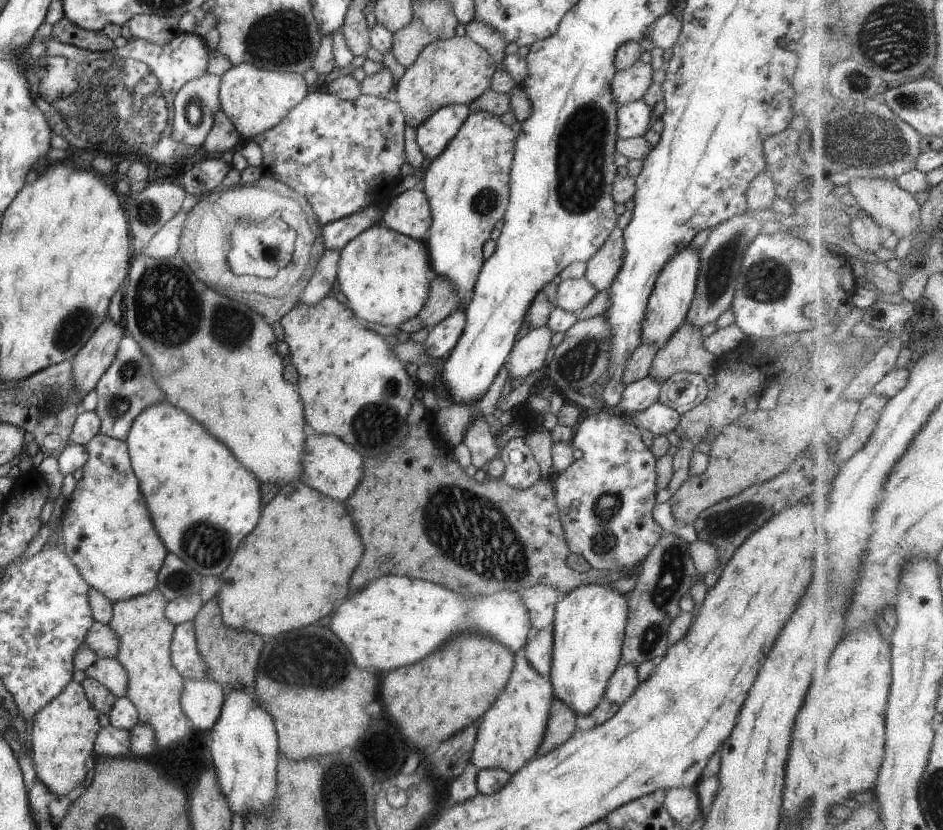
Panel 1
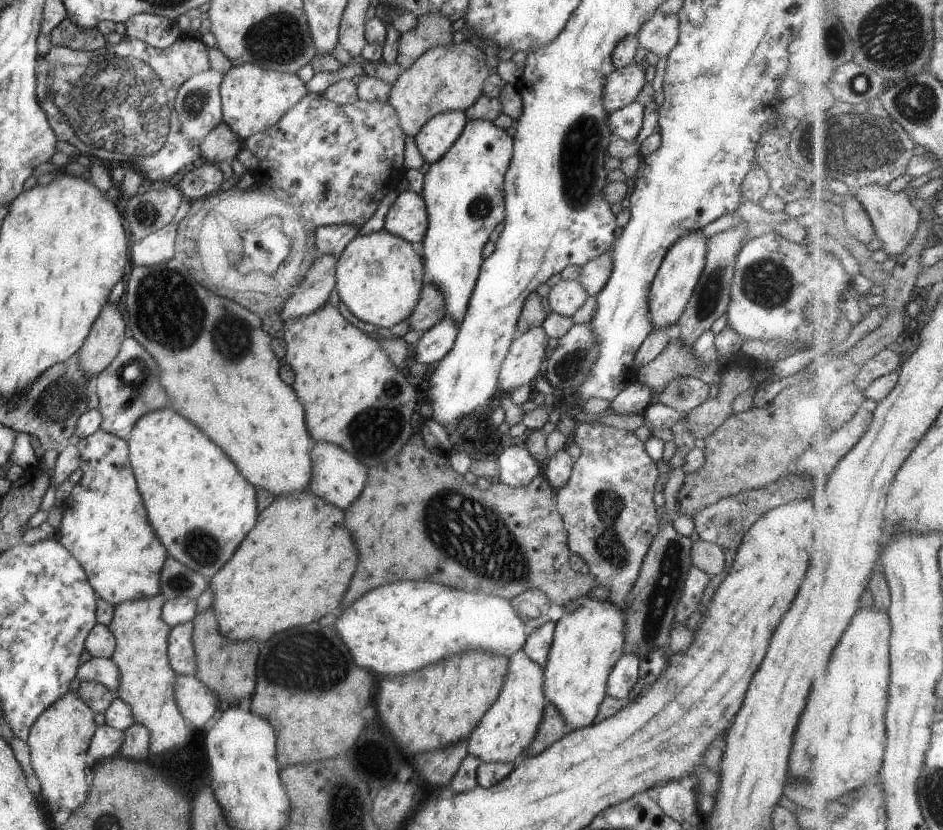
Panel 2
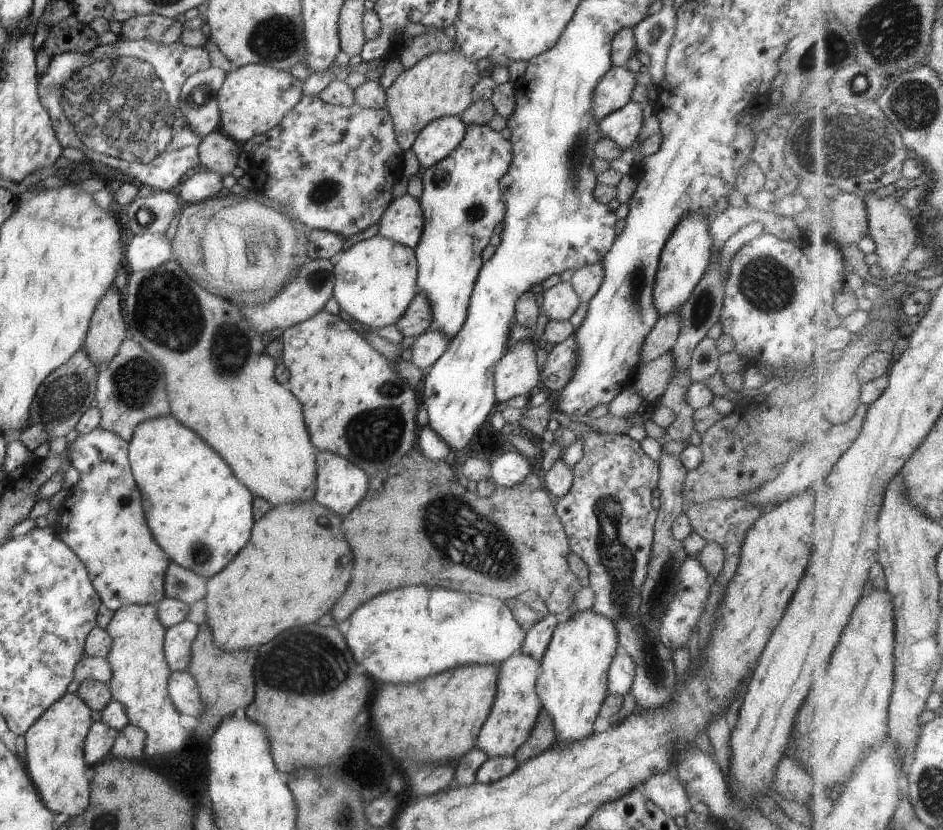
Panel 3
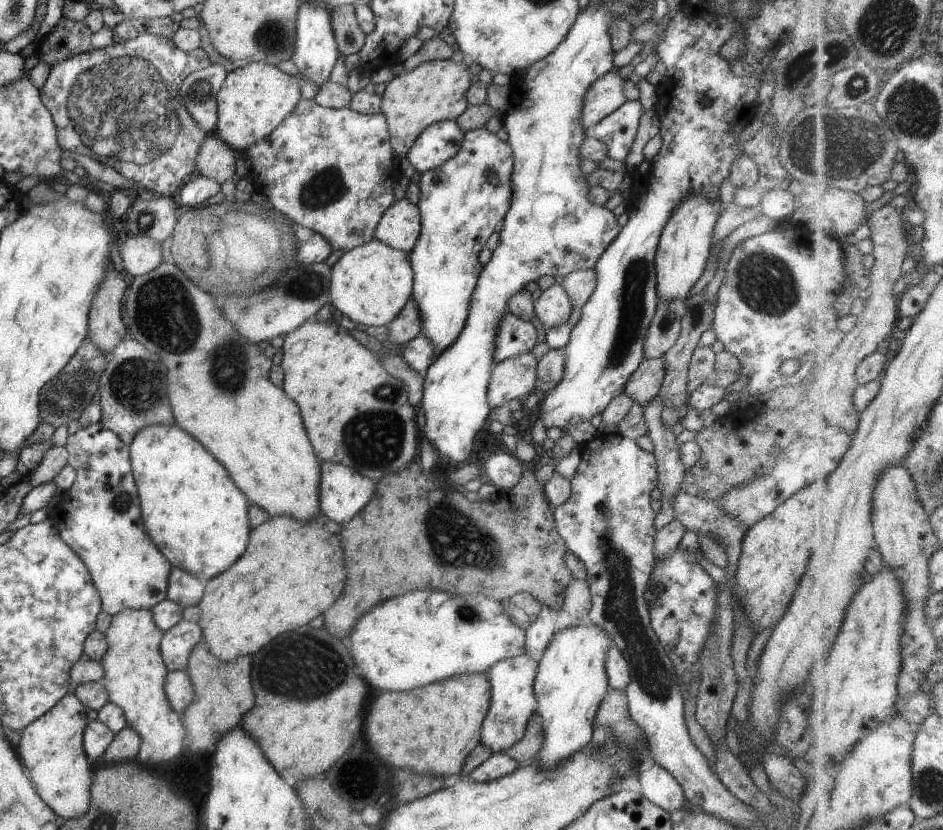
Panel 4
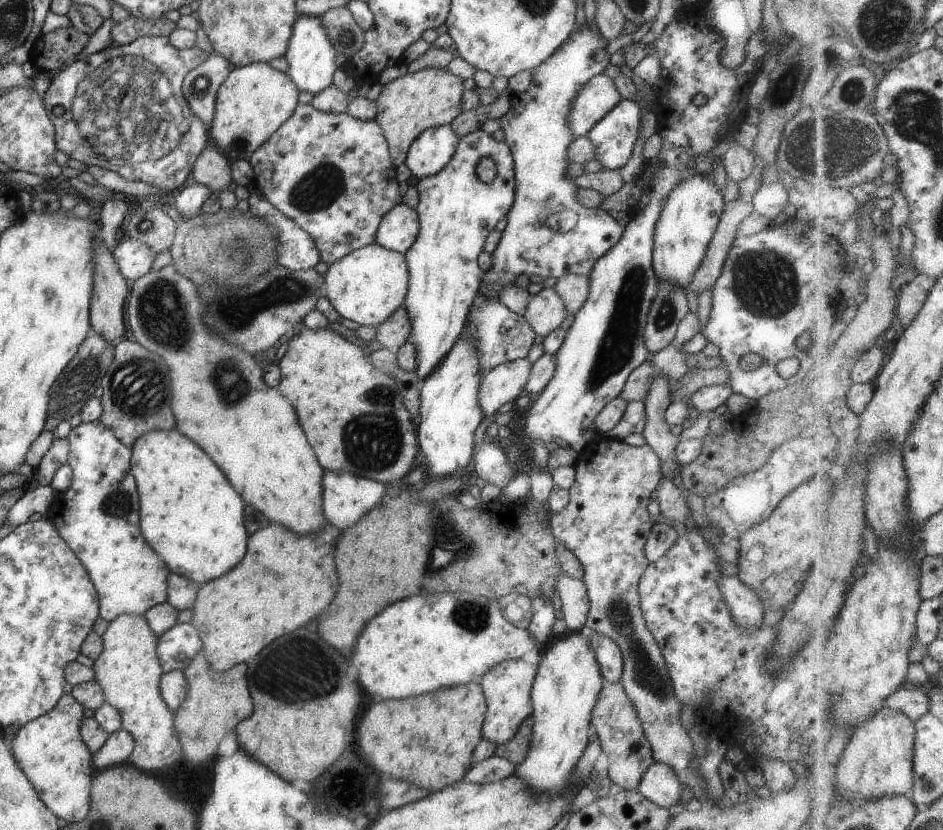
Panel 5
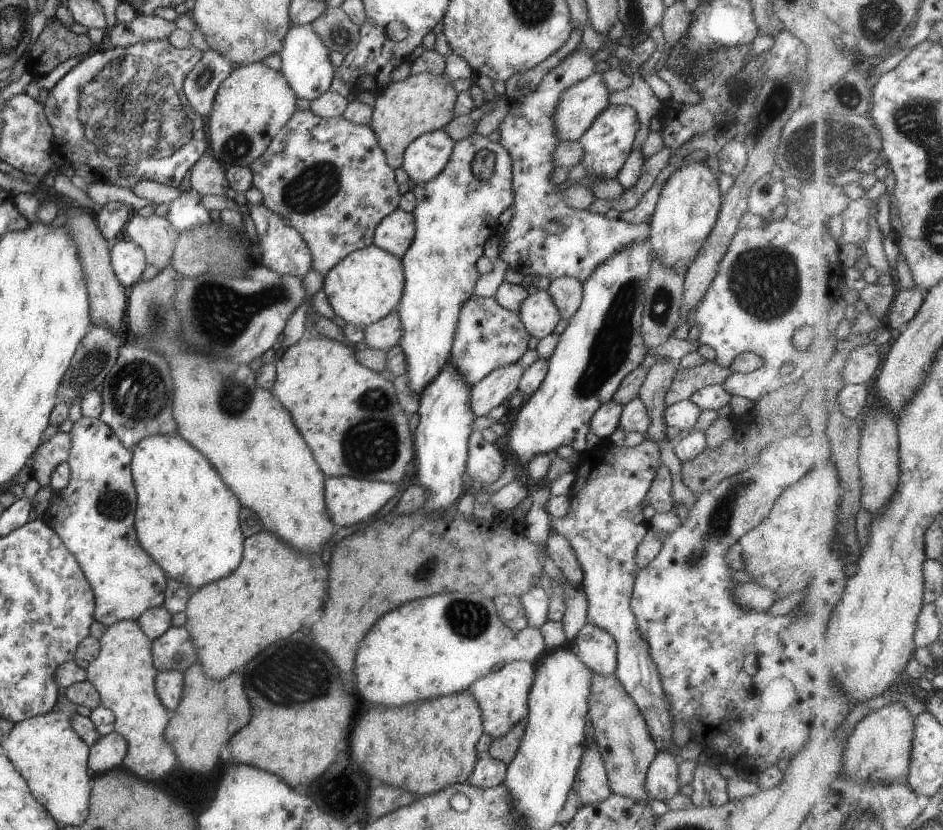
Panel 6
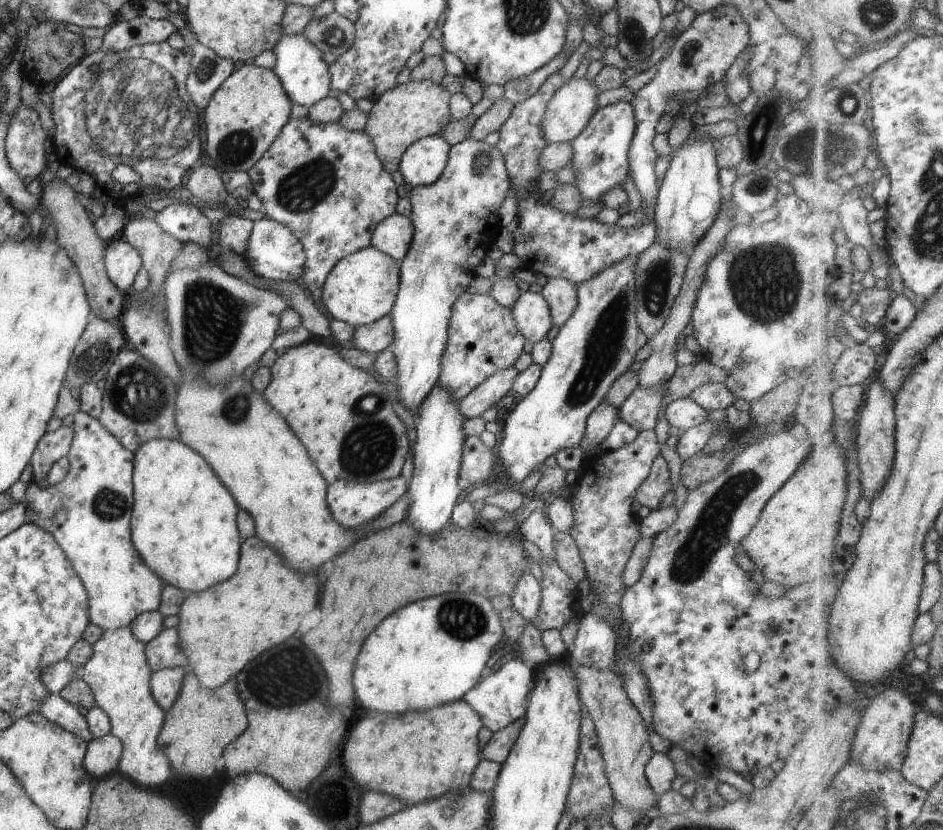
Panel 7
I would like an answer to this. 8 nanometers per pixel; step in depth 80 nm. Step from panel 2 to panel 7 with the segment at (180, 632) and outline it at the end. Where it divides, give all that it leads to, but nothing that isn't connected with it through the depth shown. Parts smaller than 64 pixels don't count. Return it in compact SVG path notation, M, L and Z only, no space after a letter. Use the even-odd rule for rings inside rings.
M175 627L161 629L153 640L144 644L144 653L152 672L186 666L186 656L178 646L178 632Z

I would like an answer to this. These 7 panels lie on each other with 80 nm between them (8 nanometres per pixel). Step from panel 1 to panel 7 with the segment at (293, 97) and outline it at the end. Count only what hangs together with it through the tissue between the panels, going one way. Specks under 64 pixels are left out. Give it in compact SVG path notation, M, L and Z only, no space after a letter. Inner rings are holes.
M244 63L214 90L204 108L205 145L203 156L209 156L219 173L246 171L273 142L275 135L289 120L292 102L285 94L272 69Z

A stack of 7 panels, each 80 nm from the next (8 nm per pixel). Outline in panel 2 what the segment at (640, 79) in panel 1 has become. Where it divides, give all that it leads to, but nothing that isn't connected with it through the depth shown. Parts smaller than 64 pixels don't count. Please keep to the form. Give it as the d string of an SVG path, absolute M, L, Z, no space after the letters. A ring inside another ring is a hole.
M631 62L620 69L614 68L607 75L602 88L602 105L605 112L609 114L635 101L645 83L645 70L639 63Z

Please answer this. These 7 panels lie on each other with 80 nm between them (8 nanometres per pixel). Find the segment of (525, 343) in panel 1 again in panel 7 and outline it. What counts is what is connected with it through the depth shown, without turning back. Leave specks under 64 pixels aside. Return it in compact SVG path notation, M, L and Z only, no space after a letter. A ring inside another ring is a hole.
M513 365L493 371L493 374L490 374L483 382L473 387L473 390L458 400L459 413L465 419L479 417L487 408L493 406L495 400L499 400L502 396L510 393L511 385L517 373Z

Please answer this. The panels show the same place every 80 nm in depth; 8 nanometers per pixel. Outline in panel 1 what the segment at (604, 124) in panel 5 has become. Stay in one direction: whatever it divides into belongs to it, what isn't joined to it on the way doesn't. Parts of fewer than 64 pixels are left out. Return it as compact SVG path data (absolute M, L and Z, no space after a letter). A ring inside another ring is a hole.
M637 99L618 106L616 108L616 133L618 134L618 138L628 139L631 137L641 137L649 127L649 112L651 110L652 107L647 106L643 102L643 99Z

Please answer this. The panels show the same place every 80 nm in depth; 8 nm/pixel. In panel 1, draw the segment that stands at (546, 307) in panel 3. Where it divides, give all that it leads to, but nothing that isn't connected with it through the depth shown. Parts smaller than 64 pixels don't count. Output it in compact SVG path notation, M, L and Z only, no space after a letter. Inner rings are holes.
M584 276L562 280L556 286L556 306L566 311L578 312L589 304L597 291Z

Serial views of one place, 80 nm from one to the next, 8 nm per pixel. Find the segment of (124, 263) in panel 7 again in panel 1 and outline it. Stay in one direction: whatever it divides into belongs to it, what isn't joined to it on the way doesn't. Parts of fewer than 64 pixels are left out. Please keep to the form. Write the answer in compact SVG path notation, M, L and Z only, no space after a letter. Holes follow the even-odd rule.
M180 209L150 238L139 254L162 259L178 254L178 240L186 212Z

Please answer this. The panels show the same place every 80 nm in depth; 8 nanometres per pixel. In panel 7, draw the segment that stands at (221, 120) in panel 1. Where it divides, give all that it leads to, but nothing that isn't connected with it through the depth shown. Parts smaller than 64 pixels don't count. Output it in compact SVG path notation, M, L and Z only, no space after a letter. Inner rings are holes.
M203 163L189 174L185 189L199 200L213 204L223 203L227 192L220 174L214 166Z

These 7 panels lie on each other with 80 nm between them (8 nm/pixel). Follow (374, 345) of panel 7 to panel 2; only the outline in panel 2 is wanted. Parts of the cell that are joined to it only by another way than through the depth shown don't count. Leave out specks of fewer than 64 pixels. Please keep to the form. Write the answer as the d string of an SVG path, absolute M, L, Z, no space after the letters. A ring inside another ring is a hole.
M431 282L422 284L414 311L406 318L410 330L425 332L444 317L444 298Z

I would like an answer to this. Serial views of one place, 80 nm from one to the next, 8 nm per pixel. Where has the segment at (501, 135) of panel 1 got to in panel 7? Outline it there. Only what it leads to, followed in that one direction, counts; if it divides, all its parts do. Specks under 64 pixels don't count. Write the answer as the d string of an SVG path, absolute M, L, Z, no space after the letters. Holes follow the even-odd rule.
M467 137L457 142L457 144L450 146L447 162L445 163L439 178L437 178L435 182L425 186L415 185L409 192L407 192L411 203L411 214L409 214L408 219L411 221L411 226L413 227L413 236L409 245L409 250L400 260L398 291L395 302L393 303L393 306L389 312L392 322L393 340L390 342L390 346L388 348L390 352L393 353L394 361L396 362L397 384L393 397L397 402L399 411L410 411L414 413L421 404L421 401L424 400L424 398L427 396L427 393L432 389L432 386L438 382L438 374L440 373L440 358L448 339L447 327L451 314L451 305L455 302L455 300L457 300L457 297L460 294L466 292L465 289L467 286L469 286L471 279L475 277L475 267L486 254L486 245L491 241L488 232L489 227L495 224L496 220L498 219L499 207L501 206L505 196L508 195L509 191L510 180L504 165L504 158L499 150L497 150L497 147L495 145L487 144L483 139L475 140ZM479 152L483 154L483 158L484 156L489 156L491 161L489 161L487 166L481 168L480 172L475 174L475 166L473 162L475 162L475 157Z

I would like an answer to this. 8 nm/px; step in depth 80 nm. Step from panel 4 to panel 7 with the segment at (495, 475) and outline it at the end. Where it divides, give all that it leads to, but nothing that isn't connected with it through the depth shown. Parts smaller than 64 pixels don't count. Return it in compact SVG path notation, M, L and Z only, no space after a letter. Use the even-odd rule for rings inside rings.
M478 436L464 438L458 478L467 480L470 486L487 483L487 478L495 466L495 458L490 448L487 448Z

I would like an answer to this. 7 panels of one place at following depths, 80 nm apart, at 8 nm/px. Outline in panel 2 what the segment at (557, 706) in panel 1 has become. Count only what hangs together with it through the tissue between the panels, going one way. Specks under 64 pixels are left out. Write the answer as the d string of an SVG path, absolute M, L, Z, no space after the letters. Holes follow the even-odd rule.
M549 702L546 703L543 709L541 722L537 727L535 736L529 744L528 748L516 758L514 765L521 762L523 757L532 757L536 754L542 753L553 742L559 740L568 731L566 722L558 710Z

